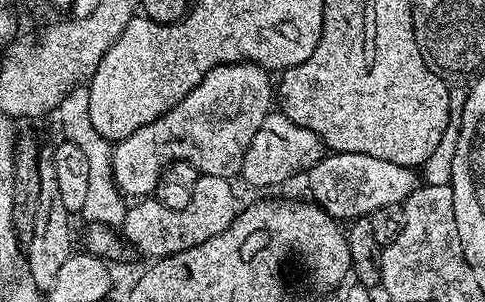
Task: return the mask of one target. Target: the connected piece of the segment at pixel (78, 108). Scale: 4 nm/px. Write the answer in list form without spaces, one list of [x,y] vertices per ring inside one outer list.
[[[76,85],[66,97],[58,103],[55,110],[57,125],[61,128],[61,137],[64,140],[75,143],[79,151],[87,159],[89,169],[89,180],[87,199],[83,203],[80,216],[86,217],[85,221],[95,224],[103,224],[112,227],[121,227],[125,224],[125,211],[127,208],[126,198],[113,182],[113,145],[91,124],[91,99],[85,85]]]

